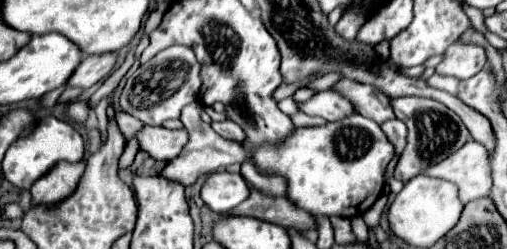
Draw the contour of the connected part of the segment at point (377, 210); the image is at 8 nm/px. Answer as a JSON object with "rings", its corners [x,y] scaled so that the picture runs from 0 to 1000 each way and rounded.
{"rings":[[[751,783],[748,799],[738,815],[736,831],[716,855],[714,876],[720,888],[726,916],[734,916],[748,904],[751,863],[759,847],[765,819],[765,795],[761,783]]]}

